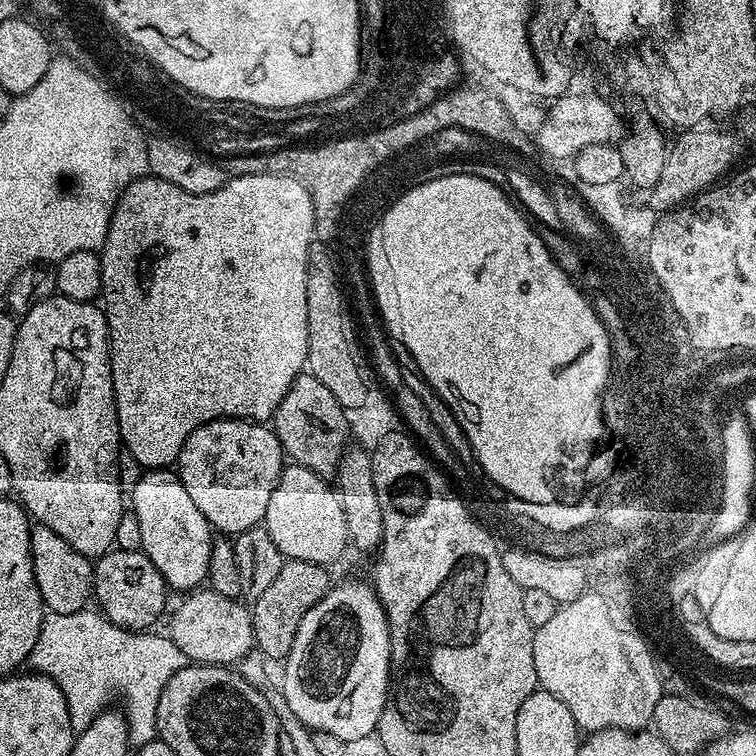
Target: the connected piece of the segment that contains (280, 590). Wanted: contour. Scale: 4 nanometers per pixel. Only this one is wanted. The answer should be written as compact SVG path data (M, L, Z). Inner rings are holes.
M285 559L282 570L278 570L278 578L266 586L264 593L250 608L252 628L256 631L255 643L259 647L261 644L272 656L287 658L302 618L328 593L328 572L329 569L323 564Z

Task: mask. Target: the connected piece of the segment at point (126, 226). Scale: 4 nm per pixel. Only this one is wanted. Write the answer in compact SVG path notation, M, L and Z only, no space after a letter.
M151 174L135 180L120 194L103 248L99 249L102 266L102 307L108 320L108 339L112 354L112 389L116 395L116 413L123 447L144 470L164 470L175 465L182 446L198 426L211 420L231 418L268 422L308 362L308 319L306 318L306 279L304 249L314 241L316 210L313 196L289 176L234 176L212 193L194 194Z

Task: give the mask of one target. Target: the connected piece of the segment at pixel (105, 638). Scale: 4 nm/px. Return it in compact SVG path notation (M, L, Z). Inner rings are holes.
M81 610L74 614L58 614L48 612L42 626L38 630L38 642L34 642L34 650L30 657L35 671L41 676L48 676L62 690L66 698L66 706L70 710L70 722L73 733L85 732L94 722L94 718L109 707L108 704L115 696L124 696L128 703L126 719L128 734L133 745L149 744L157 739L156 711L162 690L166 682L185 663L185 656L180 653L178 646L167 635L151 636L151 631L130 632L119 628L110 622L99 610Z

